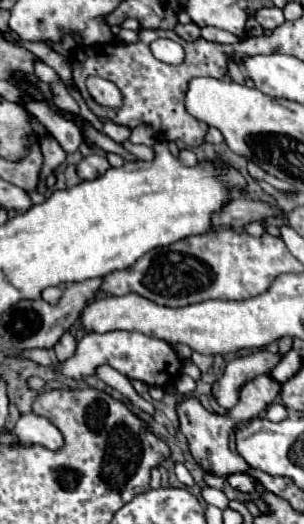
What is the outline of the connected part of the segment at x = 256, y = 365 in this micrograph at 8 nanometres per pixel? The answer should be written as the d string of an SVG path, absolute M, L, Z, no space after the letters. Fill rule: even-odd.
M260 350L256 354L248 354L244 358L236 358L228 362L224 376L212 386L212 396L222 408L232 408L238 400L240 388L248 380L270 372L278 362L280 362L280 356L266 352L266 350Z

